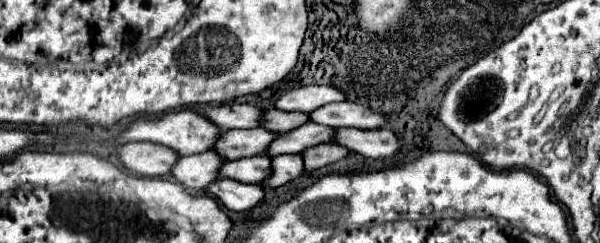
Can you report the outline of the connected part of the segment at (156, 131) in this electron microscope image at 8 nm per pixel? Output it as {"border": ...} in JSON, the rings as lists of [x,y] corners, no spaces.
{"border":[[[191,109],[187,111],[177,111],[177,113],[167,113],[157,121],[135,121],[129,129],[125,129],[119,137],[117,143],[129,143],[129,141],[151,141],[151,143],[161,143],[167,145],[175,151],[179,151],[181,155],[193,155],[193,153],[203,153],[213,149],[213,141],[217,141],[221,129],[217,125],[213,125],[213,121],[209,121],[207,117],[201,117],[199,113],[193,113]]]}

